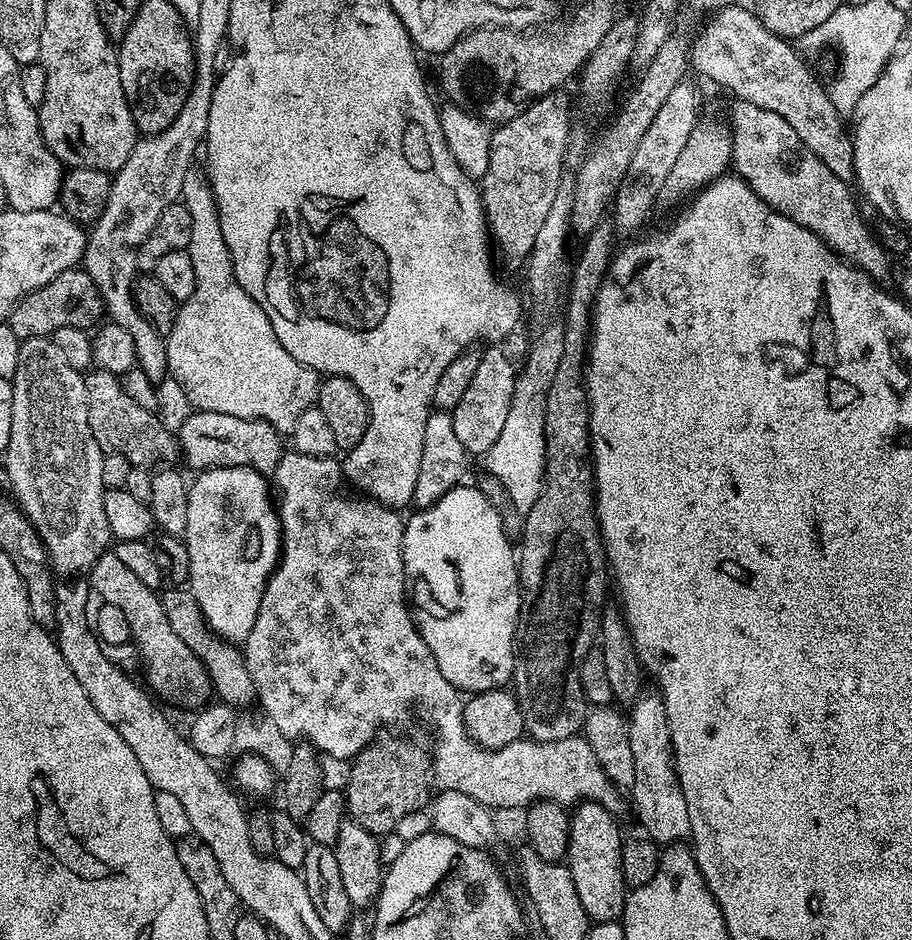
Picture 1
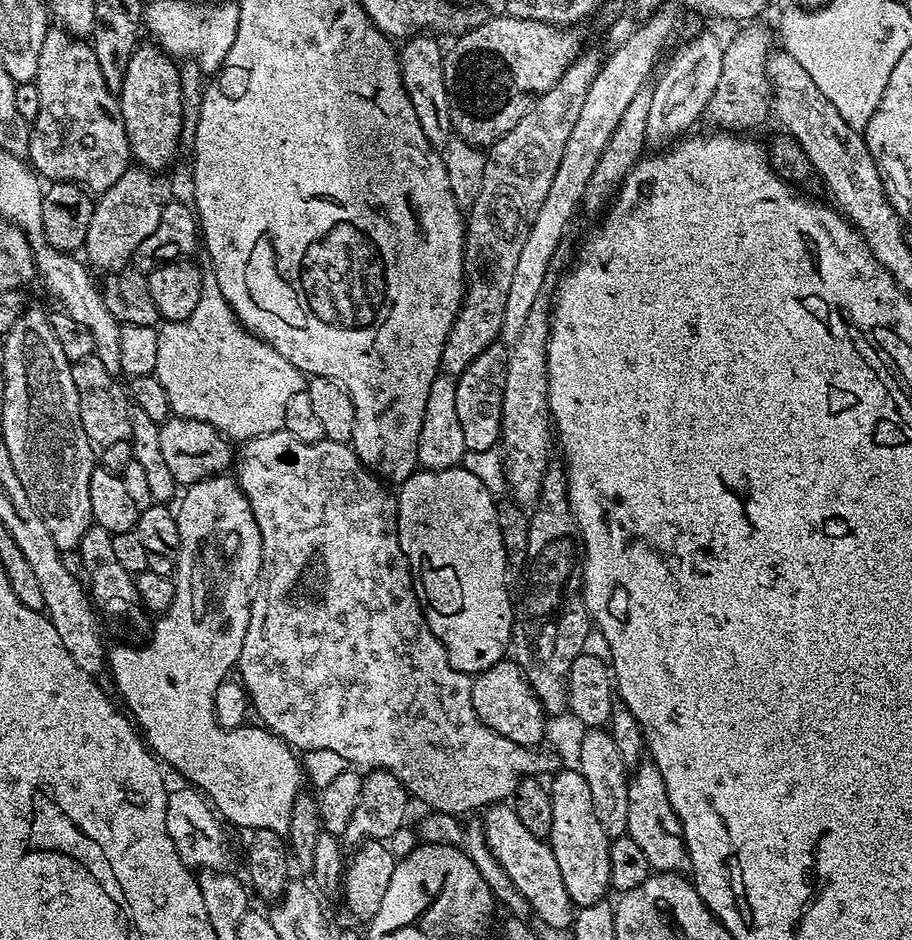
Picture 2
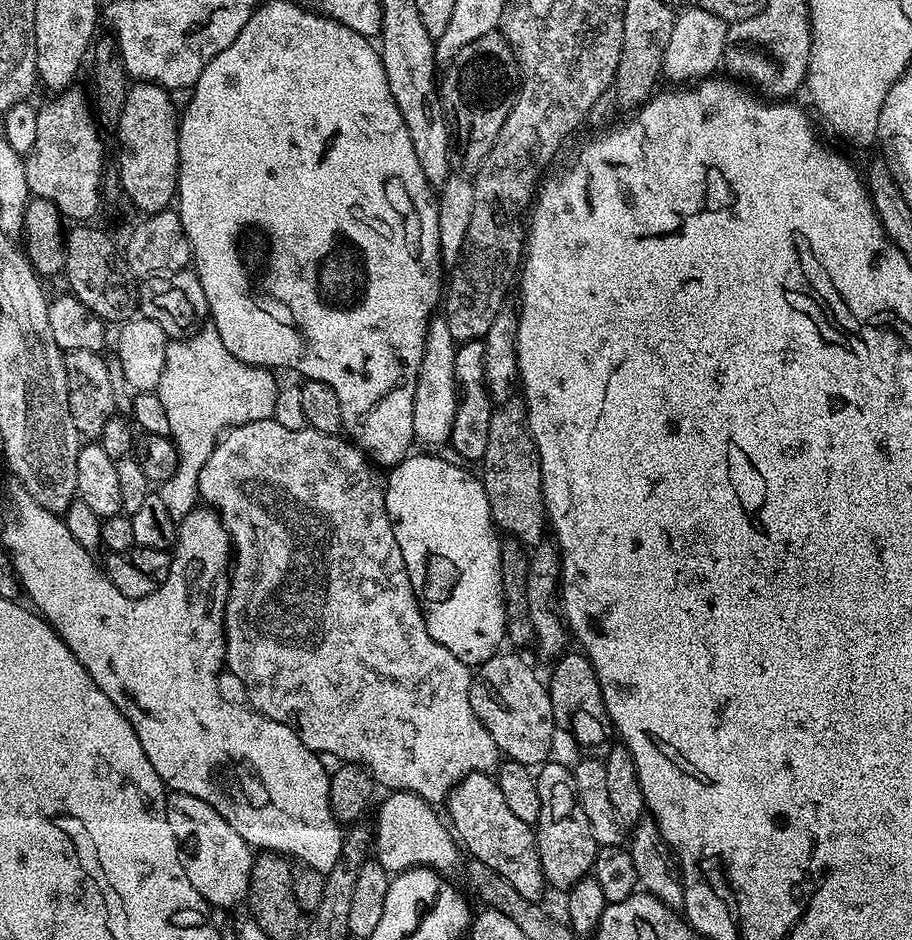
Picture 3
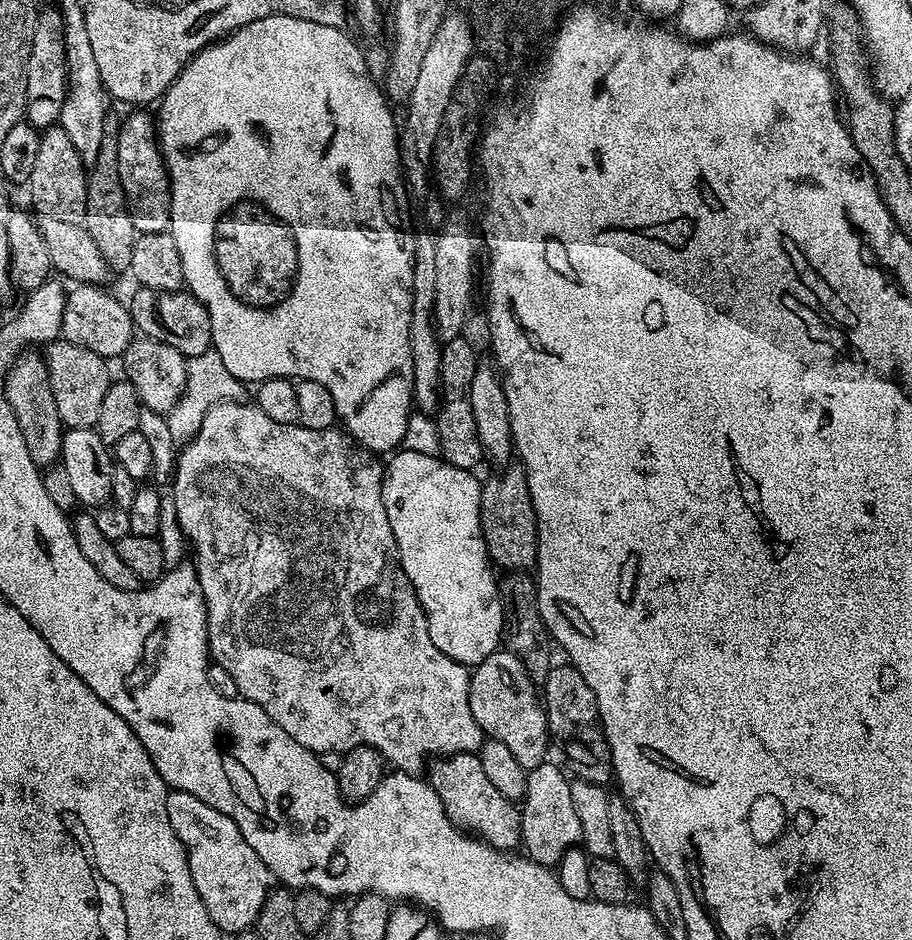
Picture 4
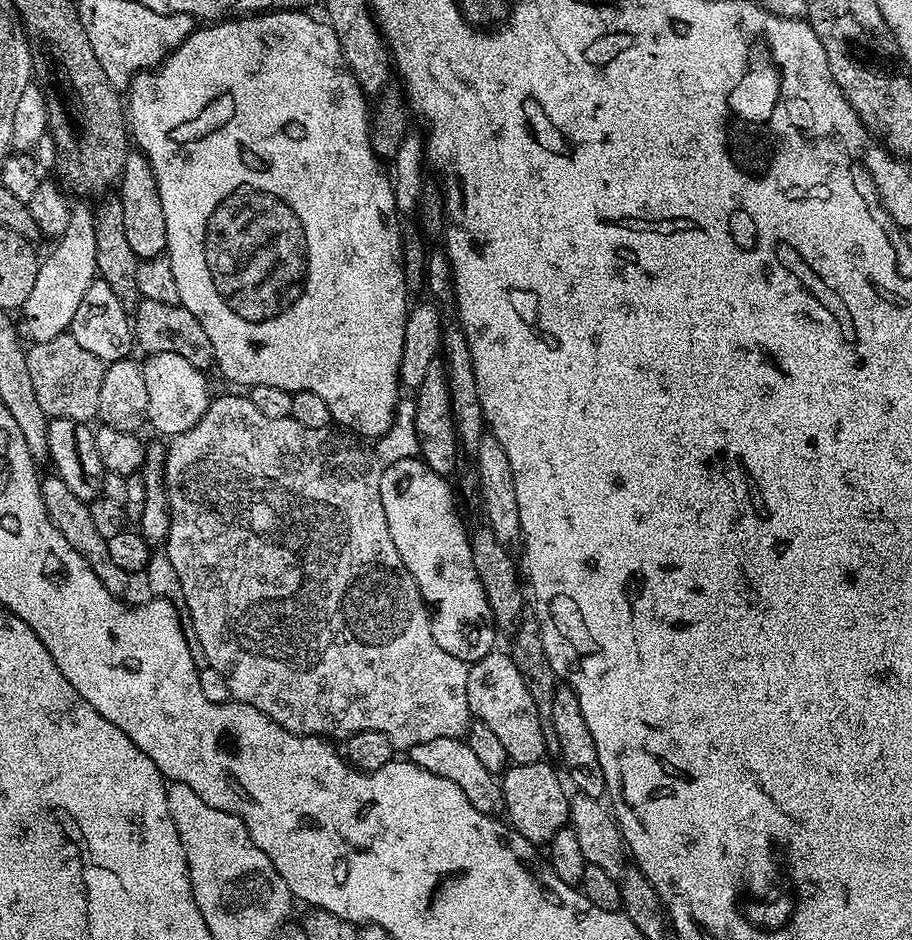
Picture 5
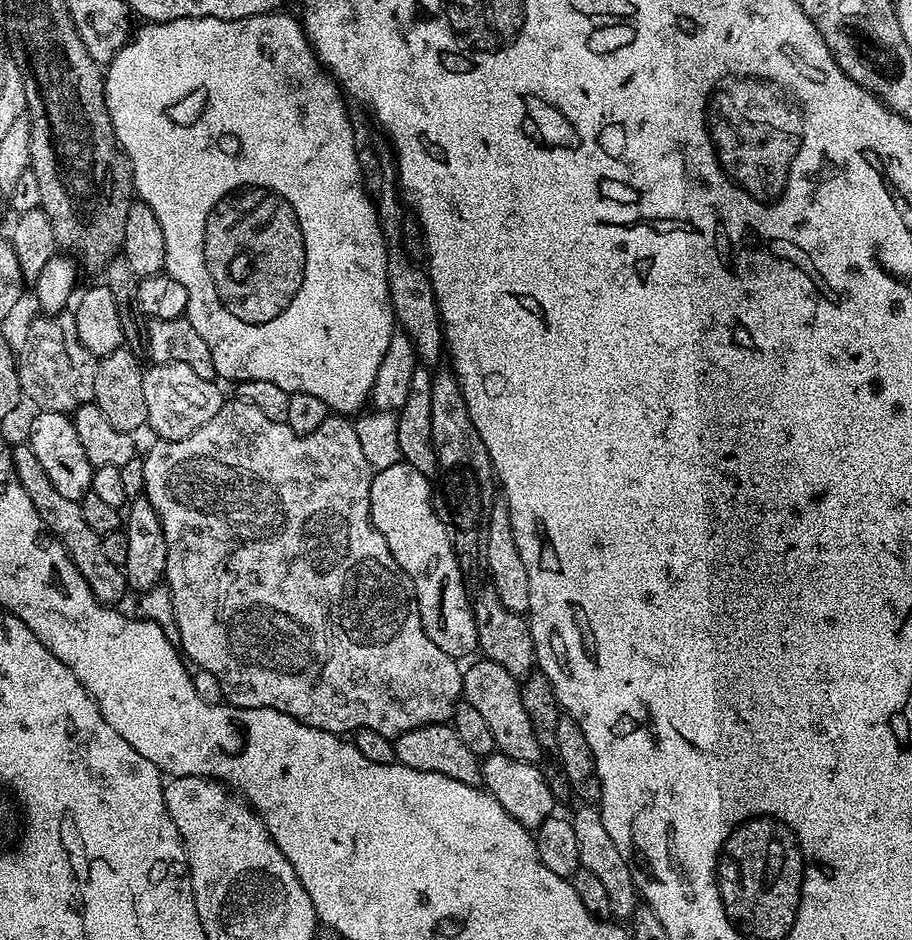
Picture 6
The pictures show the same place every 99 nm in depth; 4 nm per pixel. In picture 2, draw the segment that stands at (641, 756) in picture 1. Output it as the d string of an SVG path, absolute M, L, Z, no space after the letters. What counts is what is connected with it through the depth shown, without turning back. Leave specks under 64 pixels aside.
M642 762L631 773L628 781L628 805L630 810L626 814L626 835L638 842L642 854L646 854L649 869L653 873L683 873L689 867L689 862L682 822L678 814L674 814L674 806L670 806L670 794L666 794L666 782L656 764Z

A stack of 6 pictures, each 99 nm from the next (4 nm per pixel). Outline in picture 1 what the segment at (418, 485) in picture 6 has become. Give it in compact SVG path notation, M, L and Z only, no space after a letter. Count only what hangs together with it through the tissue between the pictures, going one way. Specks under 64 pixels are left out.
M457 486L451 488L442 498L438 498L435 504L421 507L412 517L404 520L404 537L400 548L404 552L404 574L407 587L410 589L410 611L412 619L416 622L416 628L420 631L421 638L430 646L430 650L436 659L438 670L446 682L450 682L455 688L464 694L475 694L477 692L488 692L492 688L504 688L513 679L516 658L514 645L516 643L516 623L520 620L520 569L518 567L518 556L514 551L513 541L502 530L502 518L494 506L481 494L479 487L464 488Z

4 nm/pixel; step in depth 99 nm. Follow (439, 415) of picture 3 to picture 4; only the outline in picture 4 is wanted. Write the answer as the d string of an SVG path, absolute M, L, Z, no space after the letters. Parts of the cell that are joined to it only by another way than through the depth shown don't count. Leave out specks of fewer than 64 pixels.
M431 231L416 232L414 239L414 286L412 287L412 317L410 318L410 350L414 358L414 386L412 399L421 413L432 414L440 407L442 389L440 386L440 349L442 341L436 337L436 321L433 320L434 298L436 296L436 253L435 239Z

